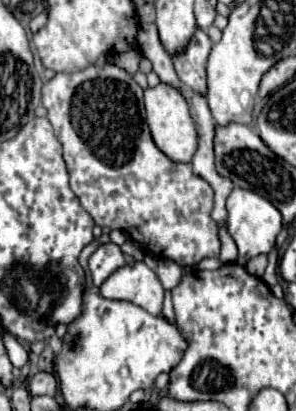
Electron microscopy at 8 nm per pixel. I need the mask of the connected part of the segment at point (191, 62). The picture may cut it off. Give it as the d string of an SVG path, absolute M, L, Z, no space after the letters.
M197 29L189 47L181 55L173 57L173 65L175 65L175 71L177 71L179 79L199 95L207 93L205 65L207 65L211 45L213 43L207 37L207 33Z

